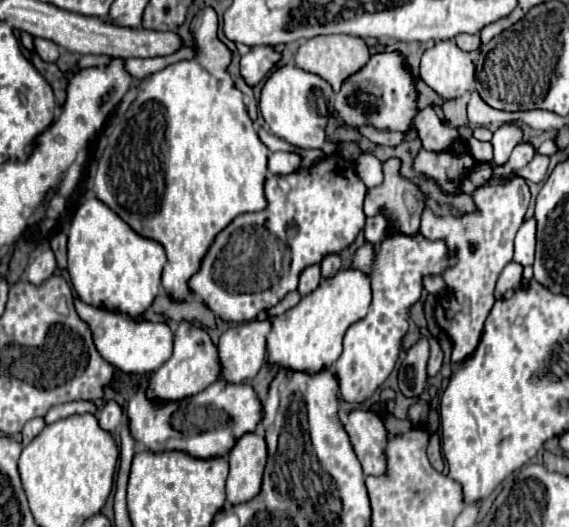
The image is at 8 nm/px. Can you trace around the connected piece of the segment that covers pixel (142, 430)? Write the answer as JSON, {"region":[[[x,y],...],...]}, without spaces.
{"region":[[[216,381],[202,393],[180,401],[156,401],[146,395],[148,383],[128,397],[126,417],[130,423],[130,433],[138,445],[148,451],[184,451],[200,459],[226,455],[234,443],[248,431],[254,431],[262,419],[260,401],[254,389],[246,383]]]}

